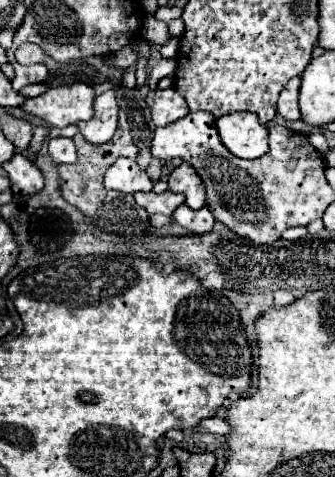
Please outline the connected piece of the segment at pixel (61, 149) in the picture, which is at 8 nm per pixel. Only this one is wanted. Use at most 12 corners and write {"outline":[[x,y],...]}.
{"outline":[[52,138],[48,152],[58,164],[72,164],[72,138]]}

